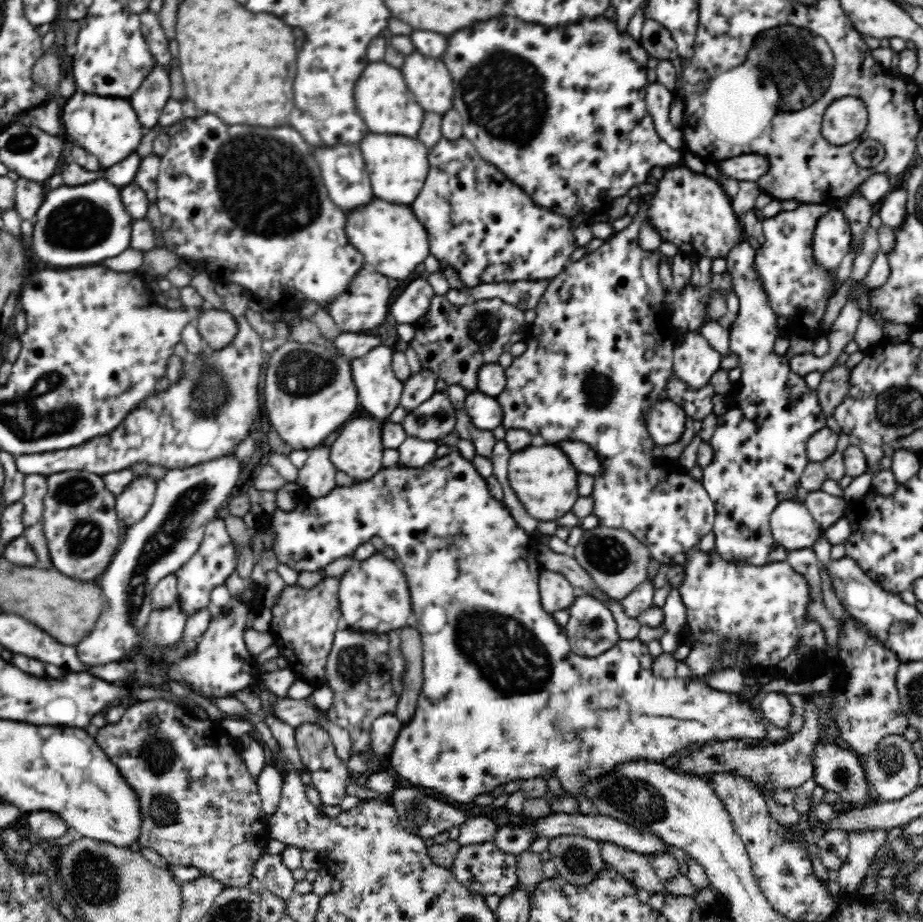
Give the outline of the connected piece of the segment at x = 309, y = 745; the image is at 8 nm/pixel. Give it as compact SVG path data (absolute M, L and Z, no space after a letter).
M304 724L295 730L300 760L306 772L310 773L312 785L320 793L322 803L324 806L339 806L346 797L346 782L350 772L342 759L336 755L329 733L315 724Z

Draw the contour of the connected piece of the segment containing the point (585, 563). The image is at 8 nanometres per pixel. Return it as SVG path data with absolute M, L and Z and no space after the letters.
M598 525L582 529L582 536L572 555L582 569L592 577L594 585L609 598L626 598L648 576L648 562L651 552L631 532L623 528Z

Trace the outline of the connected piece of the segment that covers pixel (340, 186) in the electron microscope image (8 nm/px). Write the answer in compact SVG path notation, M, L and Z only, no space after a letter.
M336 145L334 148L324 147L314 150L314 156L320 162L322 176L324 176L324 186L328 190L330 198L344 213L352 214L356 210L364 210L366 204L374 202L374 194L372 194L372 188L370 188L370 178L368 178L360 148L356 148L354 145Z

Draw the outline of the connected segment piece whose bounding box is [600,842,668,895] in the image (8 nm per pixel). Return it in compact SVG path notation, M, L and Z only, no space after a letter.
M601 842L600 847L605 862L610 866L616 862L615 869L631 880L637 888L644 888L649 893L662 892L664 895L668 893L664 891L661 878L654 872L650 859L645 854L624 847L616 849L613 842Z

